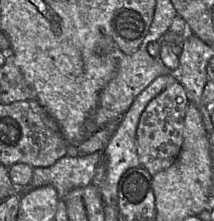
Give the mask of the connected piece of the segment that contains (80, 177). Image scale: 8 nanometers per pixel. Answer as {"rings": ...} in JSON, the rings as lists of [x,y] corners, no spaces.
{"rings":[[[103,151],[88,155],[66,154],[49,167],[33,168],[30,185],[18,189],[24,189],[25,193],[44,185],[52,185],[57,191],[59,200],[63,200],[72,189],[92,184],[96,167],[102,156]]]}

